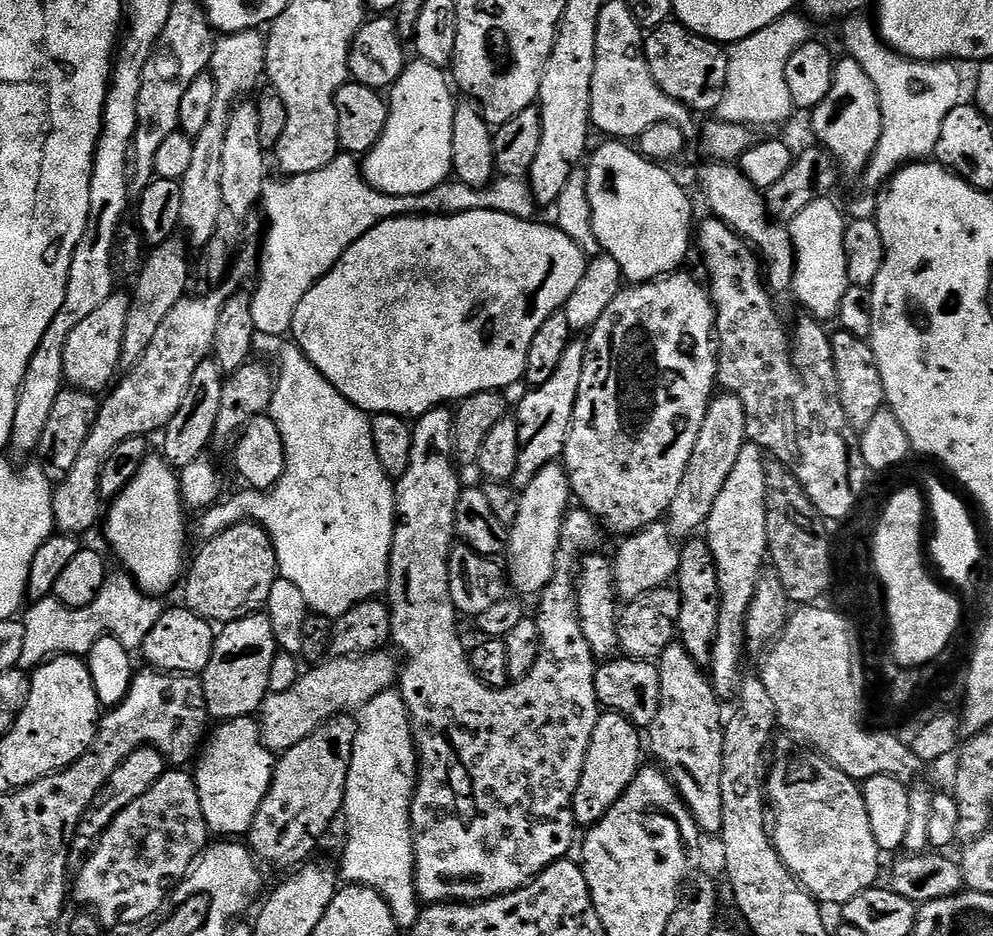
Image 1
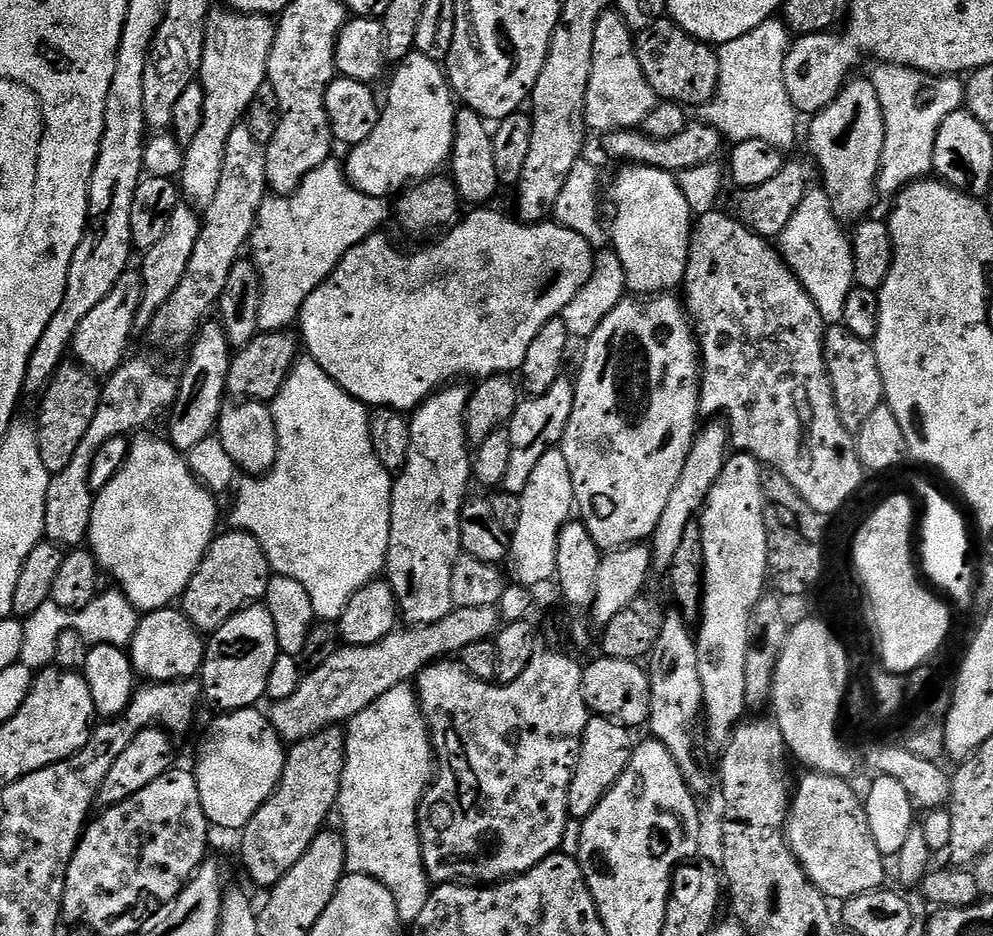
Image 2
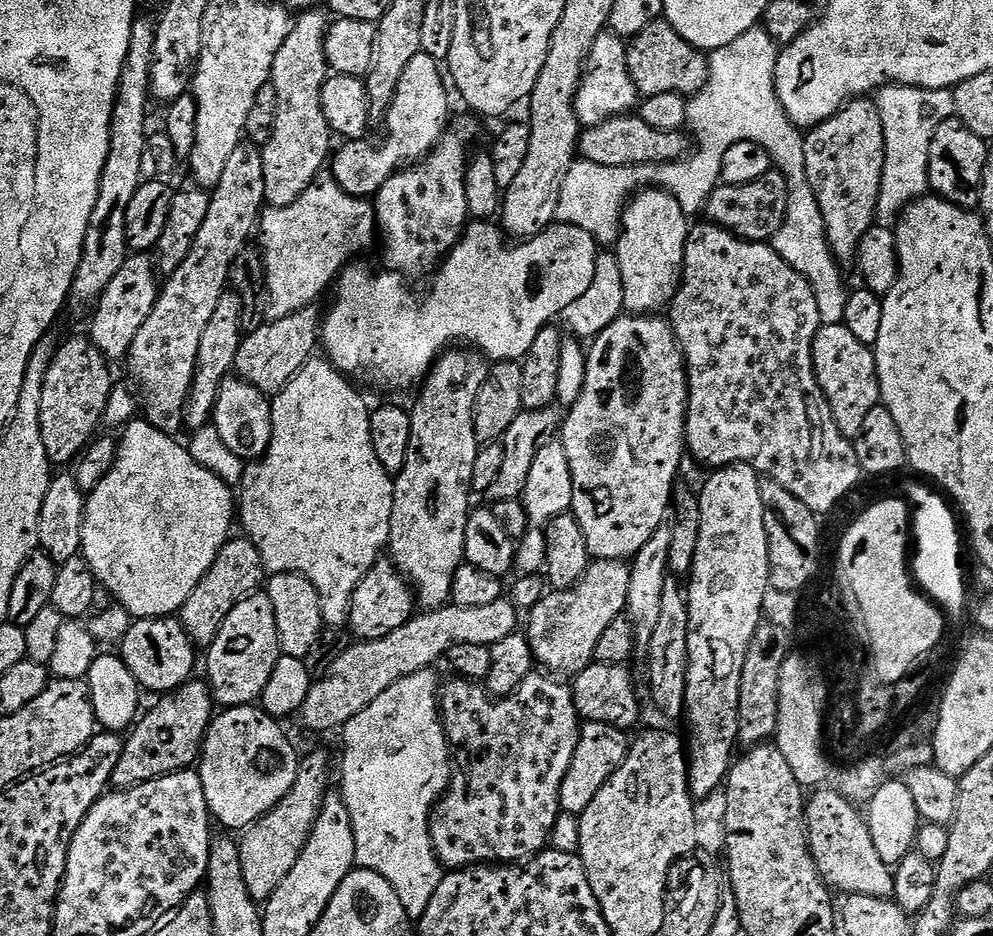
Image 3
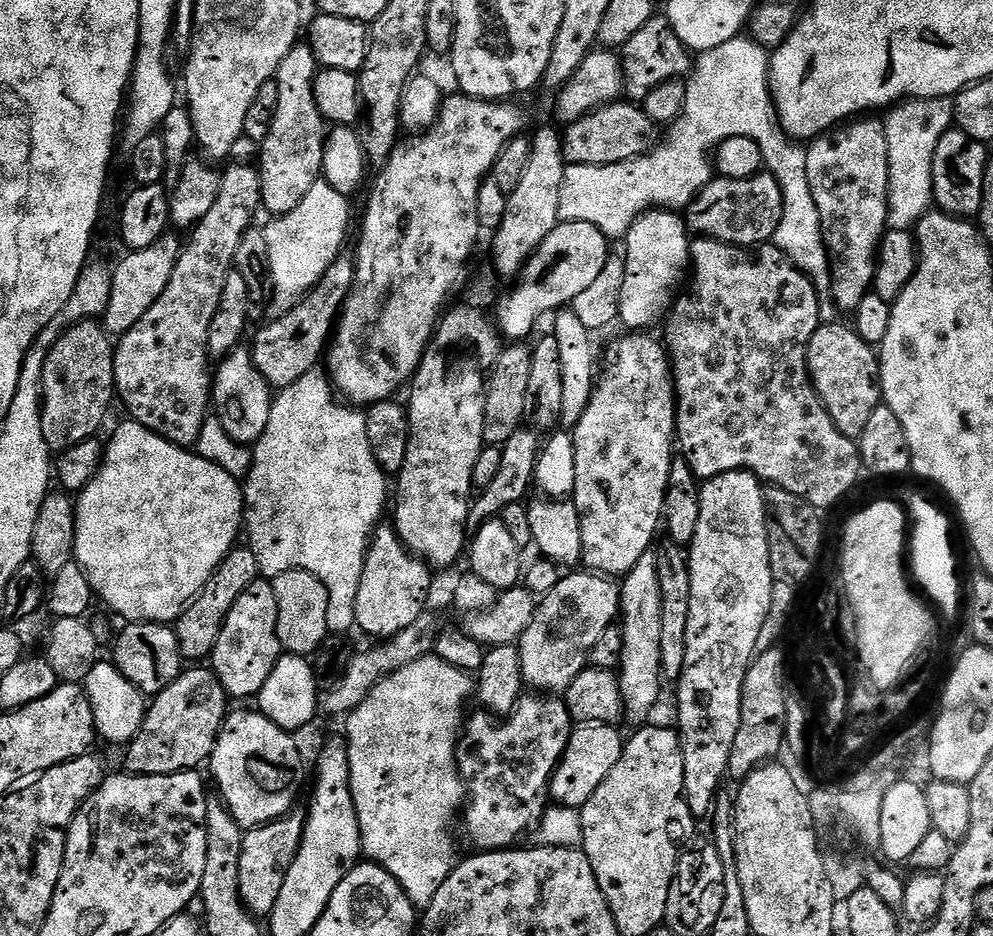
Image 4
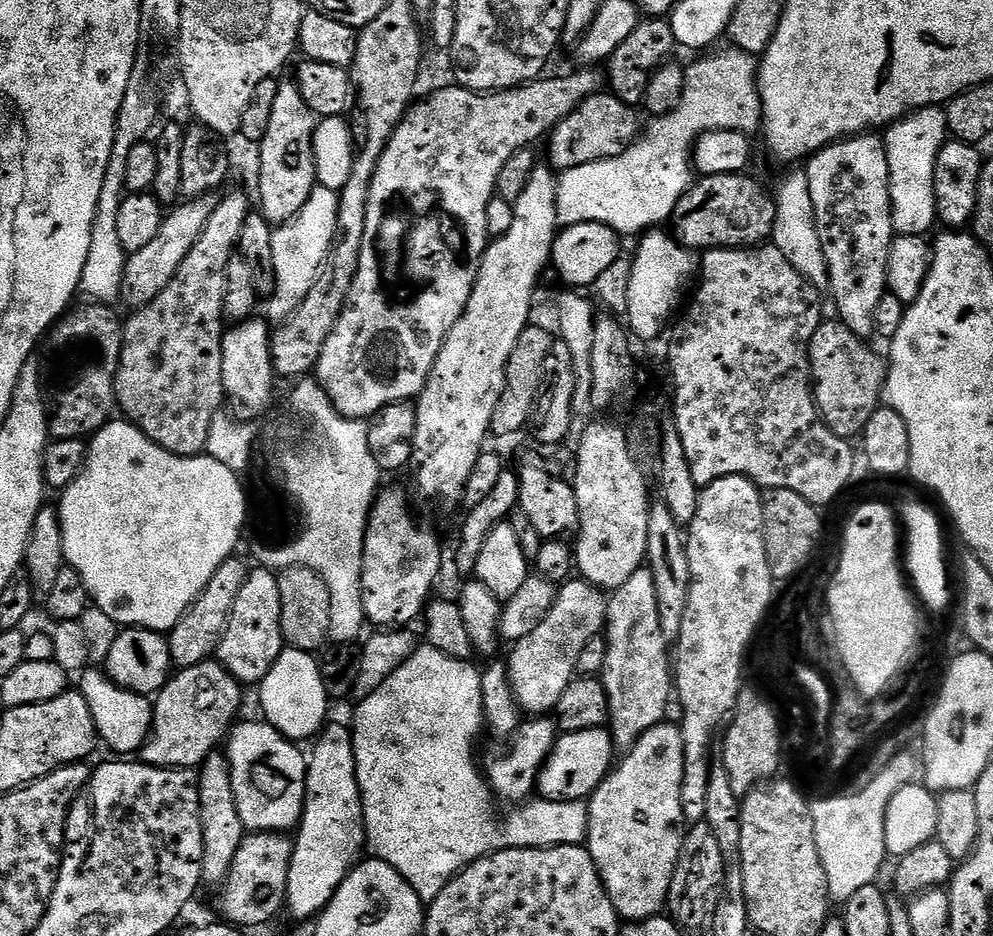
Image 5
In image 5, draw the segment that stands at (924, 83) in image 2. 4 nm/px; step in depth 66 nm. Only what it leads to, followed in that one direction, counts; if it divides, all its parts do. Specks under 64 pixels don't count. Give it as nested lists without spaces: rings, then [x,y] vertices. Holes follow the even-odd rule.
[[[943,107],[920,108],[897,120],[883,133],[882,139],[888,151],[890,178],[888,189],[893,202],[912,200],[912,216],[916,219],[915,235],[927,237],[932,227],[937,227],[936,195],[934,194],[934,166],[938,154],[949,139],[948,113]]]

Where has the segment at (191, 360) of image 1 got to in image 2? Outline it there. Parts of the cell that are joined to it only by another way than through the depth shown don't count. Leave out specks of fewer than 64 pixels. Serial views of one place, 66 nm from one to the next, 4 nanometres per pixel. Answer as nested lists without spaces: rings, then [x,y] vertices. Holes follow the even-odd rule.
[[[125,359],[120,368],[103,381],[100,390],[98,411],[94,413],[94,422],[90,422],[90,430],[78,442],[78,451],[66,470],[55,473],[49,479],[46,490],[46,522],[44,535],[53,544],[65,550],[81,547],[88,539],[90,530],[90,514],[94,493],[90,487],[90,466],[94,462],[94,454],[110,442],[110,438],[128,436],[139,433],[151,420],[167,413],[176,403],[177,381],[172,380],[156,364],[148,360]]]

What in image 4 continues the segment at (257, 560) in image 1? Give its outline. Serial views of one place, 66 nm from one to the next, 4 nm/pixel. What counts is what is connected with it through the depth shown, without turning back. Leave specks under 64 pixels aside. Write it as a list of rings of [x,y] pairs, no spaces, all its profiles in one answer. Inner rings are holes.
[[[247,546],[233,547],[227,558],[216,567],[199,596],[180,613],[179,620],[175,621],[180,655],[185,661],[204,662],[211,657],[218,642],[218,634],[222,634],[222,626],[230,610],[234,610],[234,602],[238,602],[242,590],[246,590],[246,586],[254,583],[259,576],[258,562],[252,549]]]

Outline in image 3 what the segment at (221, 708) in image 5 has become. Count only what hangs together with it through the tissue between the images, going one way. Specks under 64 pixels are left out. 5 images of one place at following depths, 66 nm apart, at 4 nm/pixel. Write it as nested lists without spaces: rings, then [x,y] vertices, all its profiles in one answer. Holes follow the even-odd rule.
[[[193,678],[176,691],[161,695],[157,699],[160,701],[137,719],[124,740],[118,766],[114,766],[113,789],[133,788],[135,784],[145,784],[171,772],[191,769],[197,763],[214,715],[212,689],[203,679],[200,680]]]

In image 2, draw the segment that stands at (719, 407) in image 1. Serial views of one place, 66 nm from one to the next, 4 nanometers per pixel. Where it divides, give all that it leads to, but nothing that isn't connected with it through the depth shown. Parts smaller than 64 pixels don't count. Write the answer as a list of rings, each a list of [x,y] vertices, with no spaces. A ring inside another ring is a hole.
[[[727,423],[705,424],[708,425],[705,428],[703,425],[696,433],[696,441],[686,458],[686,466],[682,466],[682,478],[678,478],[678,486],[674,486],[674,491],[670,493],[666,510],[662,510],[662,518],[658,518],[658,526],[650,537],[653,573],[667,573],[670,562],[674,562],[674,554],[682,542],[682,537],[686,534],[686,526],[690,526],[699,517],[710,490],[714,490],[714,482],[718,482],[718,474],[722,474],[728,461],[730,437]]]

